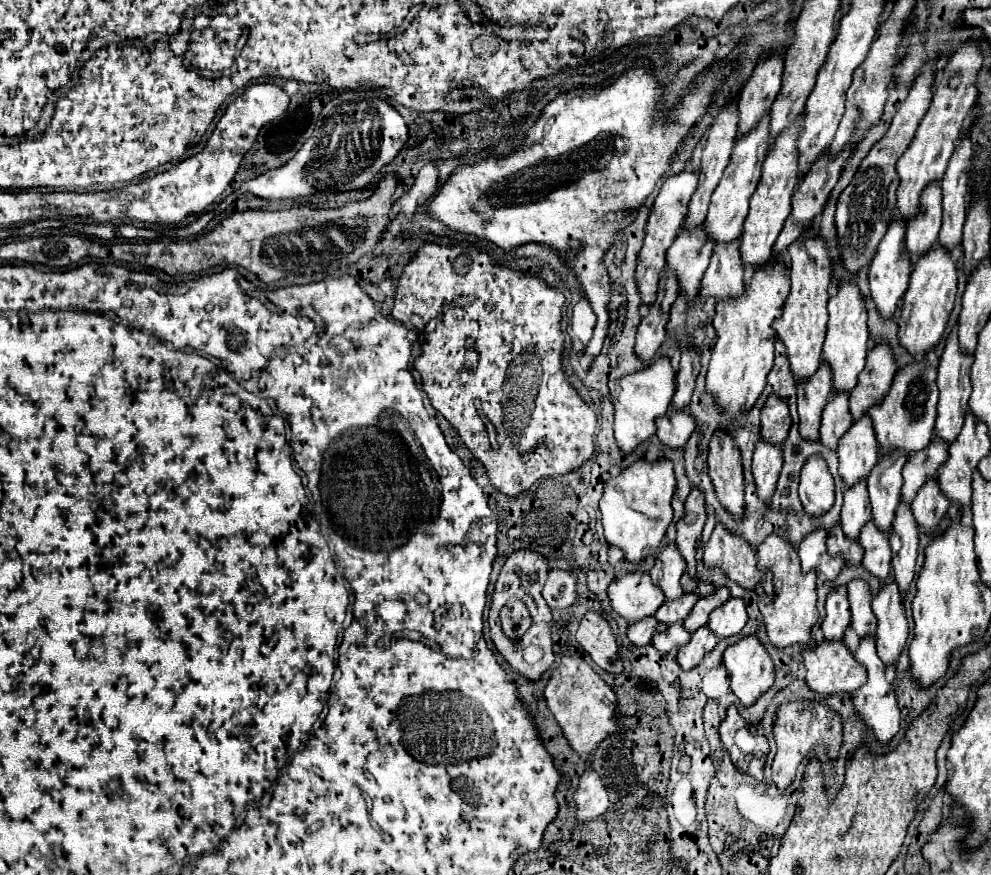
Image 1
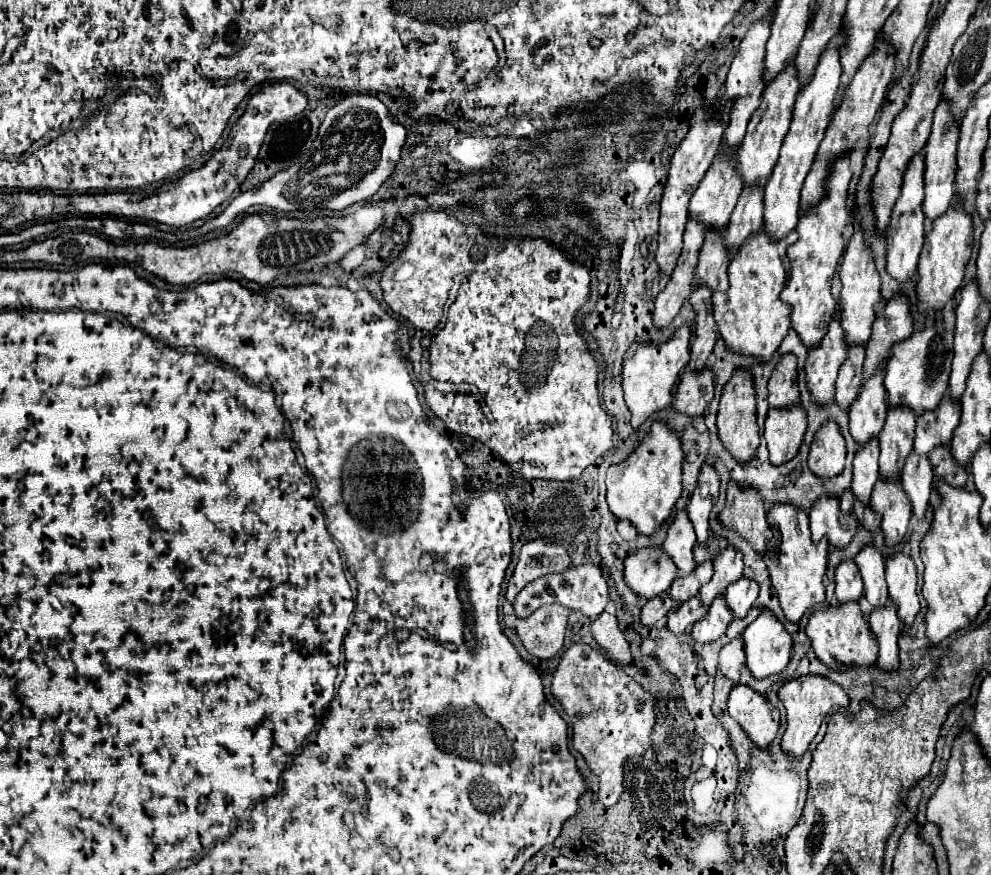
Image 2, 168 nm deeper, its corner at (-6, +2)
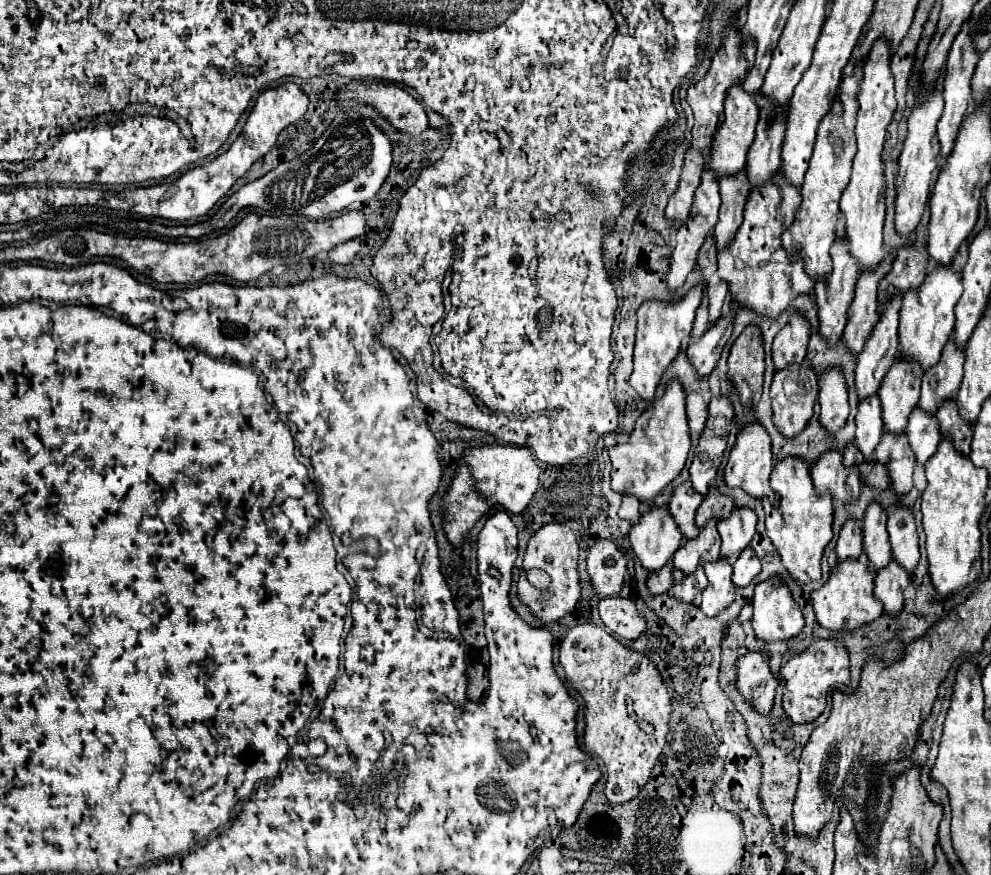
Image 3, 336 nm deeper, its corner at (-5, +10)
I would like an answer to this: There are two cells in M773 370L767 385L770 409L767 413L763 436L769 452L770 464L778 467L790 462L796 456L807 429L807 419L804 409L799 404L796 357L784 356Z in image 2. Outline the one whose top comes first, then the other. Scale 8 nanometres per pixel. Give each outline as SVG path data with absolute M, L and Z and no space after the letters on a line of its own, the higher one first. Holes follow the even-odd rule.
M784 356L773 370L767 385L769 408L788 410L799 401L796 357Z
M799 401L788 410L769 409L763 436L770 464L778 467L796 456L806 432L806 413Z

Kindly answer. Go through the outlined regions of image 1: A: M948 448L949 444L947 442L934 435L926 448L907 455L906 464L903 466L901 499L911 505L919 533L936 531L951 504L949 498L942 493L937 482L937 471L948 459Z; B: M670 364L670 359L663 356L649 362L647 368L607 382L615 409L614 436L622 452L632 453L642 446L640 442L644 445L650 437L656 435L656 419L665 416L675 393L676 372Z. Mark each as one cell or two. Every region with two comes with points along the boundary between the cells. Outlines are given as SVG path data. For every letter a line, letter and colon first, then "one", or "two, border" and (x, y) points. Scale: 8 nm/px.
A: two, border (936, 477), (928, 477), (921, 484), (911, 500), (911, 504)
B: one

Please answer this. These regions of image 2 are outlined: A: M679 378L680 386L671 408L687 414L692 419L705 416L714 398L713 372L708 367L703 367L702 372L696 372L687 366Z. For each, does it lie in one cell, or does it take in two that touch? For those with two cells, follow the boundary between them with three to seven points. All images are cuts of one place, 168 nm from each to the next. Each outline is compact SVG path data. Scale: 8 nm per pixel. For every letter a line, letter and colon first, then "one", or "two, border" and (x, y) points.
A: one

